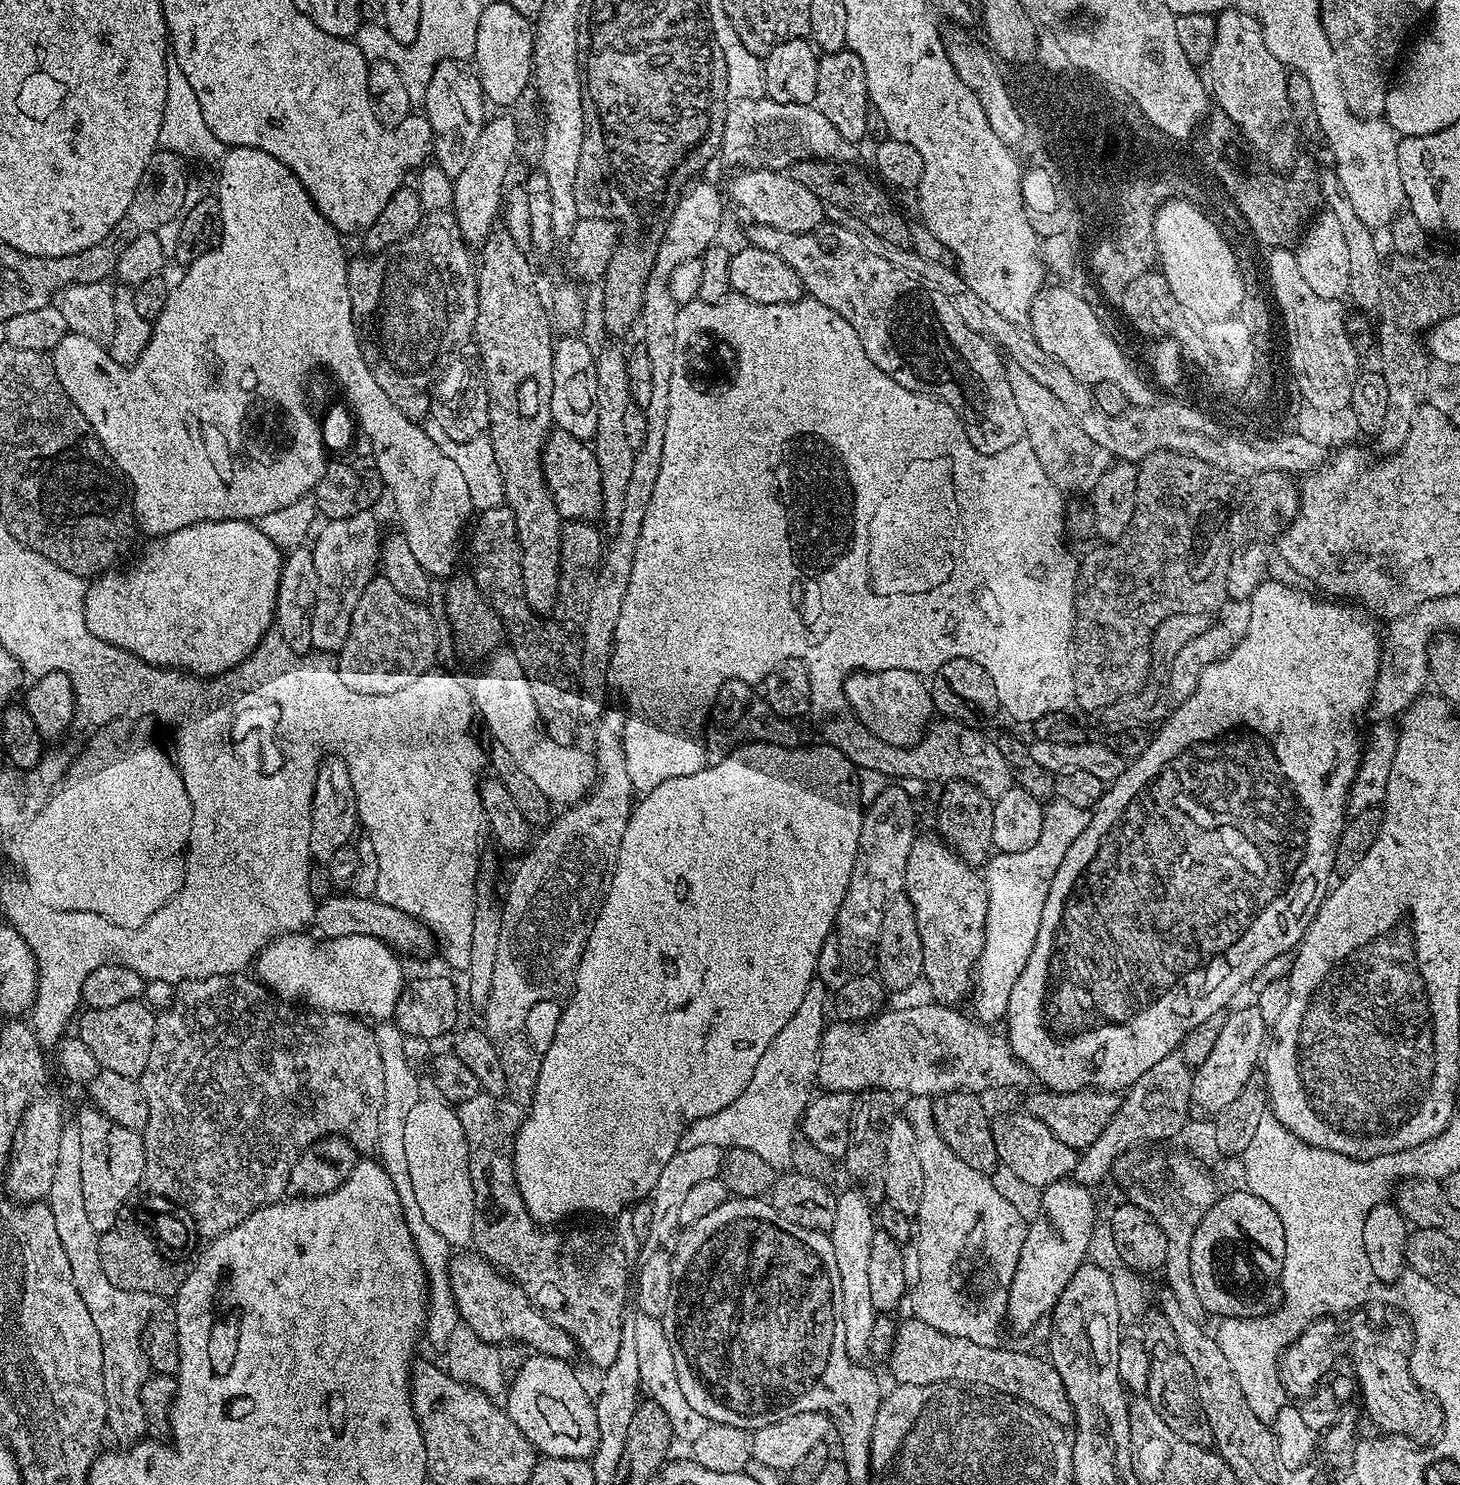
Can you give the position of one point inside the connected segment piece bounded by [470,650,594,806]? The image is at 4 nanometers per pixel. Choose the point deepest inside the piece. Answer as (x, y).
(501, 695)

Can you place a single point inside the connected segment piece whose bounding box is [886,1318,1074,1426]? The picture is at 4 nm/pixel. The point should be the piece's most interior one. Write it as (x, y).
(921, 1354)

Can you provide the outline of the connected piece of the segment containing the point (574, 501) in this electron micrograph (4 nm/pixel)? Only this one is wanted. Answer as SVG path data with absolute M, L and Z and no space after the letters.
M549 432L542 450L542 474L546 478L546 486L554 498L561 521L596 522L601 519L604 510L602 472L598 470L596 453L585 441L568 432Z

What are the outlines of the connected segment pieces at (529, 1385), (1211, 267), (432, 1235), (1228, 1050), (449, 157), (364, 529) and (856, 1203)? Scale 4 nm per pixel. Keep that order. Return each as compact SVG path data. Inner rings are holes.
M529 1355L522 1370L507 1385L506 1411L537 1453L588 1460L598 1446L596 1406L572 1366L569 1361L553 1356Z
M1167 200L1156 212L1153 222L1158 268L1164 274L1169 290L1179 300L1179 307L1192 304L1188 314L1230 314L1246 295L1243 278L1237 273L1236 258L1212 216L1193 201Z
M380 1022L374 1028L378 1050L382 1054L382 1114L378 1118L378 1138L375 1151L380 1152L378 1163L384 1167L390 1182L394 1182L394 1190L403 1208L403 1218L407 1229L414 1238L415 1249L418 1250L419 1261L422 1262L424 1276L428 1284L428 1317L425 1320L424 1338L436 1349L442 1352L449 1344L450 1336L460 1323L457 1314L457 1304L454 1302L453 1288L450 1286L449 1262L452 1257L452 1246L439 1234L438 1230L422 1215L410 1181L409 1167L406 1166L406 1150L403 1143L406 1117L411 1107L416 1106L422 1098L419 1075L406 1065L403 1057L402 1042L404 1036L395 1023Z
M1233 1007L1228 1012L1226 1026L1218 1034L1218 1042L1214 1051L1206 1057L1202 1066L1194 1069L1190 1086L1190 1102L1192 1112L1201 1112L1204 1116L1215 1118L1220 1111L1234 1102L1244 1087L1251 1085L1252 1071L1257 1071L1266 1048L1266 1025L1262 1014L1255 1007Z
M455 60L442 61L434 70L422 97L422 112L428 117L432 131L435 167L443 170L450 178L466 170L466 162L470 162L470 154L474 154L474 146L478 146L478 138L486 123L486 99L479 78L464 68L467 67Z
M367 511L350 518L329 520L320 533L315 533L316 544L311 545L311 550L320 592L311 612L311 644L317 653L339 653L349 636L354 607L362 596L362 590L375 575L381 537L376 536L376 520L372 515L371 511Z
M859 1190L840 1192L836 1197L836 1213L831 1230L834 1259L838 1265L838 1279L842 1282L842 1318L846 1322L846 1354L854 1362L869 1355L872 1331L878 1315L870 1295L870 1238L878 1230L873 1205Z

